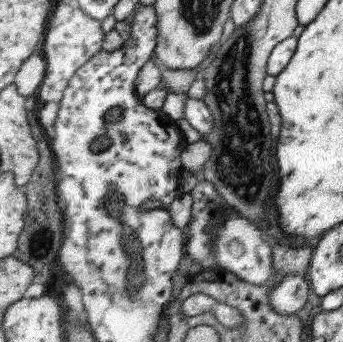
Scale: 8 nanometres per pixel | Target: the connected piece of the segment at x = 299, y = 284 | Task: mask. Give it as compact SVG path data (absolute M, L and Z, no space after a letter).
M288 274L270 290L270 303L282 315L300 315L310 299L310 283L300 274Z

